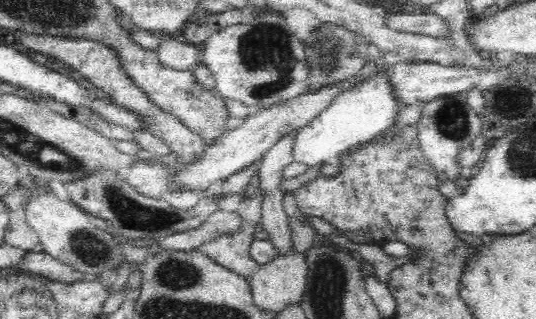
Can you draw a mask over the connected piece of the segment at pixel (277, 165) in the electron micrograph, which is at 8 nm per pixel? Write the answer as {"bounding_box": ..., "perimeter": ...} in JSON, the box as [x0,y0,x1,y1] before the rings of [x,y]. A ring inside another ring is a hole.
{"bounding_box":[255,128,302,251],"perimeter":[[[293,128],[288,132],[285,132],[282,136],[278,137],[278,141],[268,148],[260,157],[260,167],[255,174],[258,175],[258,188],[260,189],[259,207],[261,207],[261,218],[260,226],[263,230],[266,230],[270,235],[270,240],[275,244],[277,251],[289,251],[290,247],[290,229],[288,226],[288,219],[286,214],[283,212],[282,199],[284,197],[284,192],[282,192],[282,181],[284,181],[283,171],[287,165],[290,165],[295,159],[293,156],[293,147],[298,136],[298,133],[302,131],[302,128]]]}

